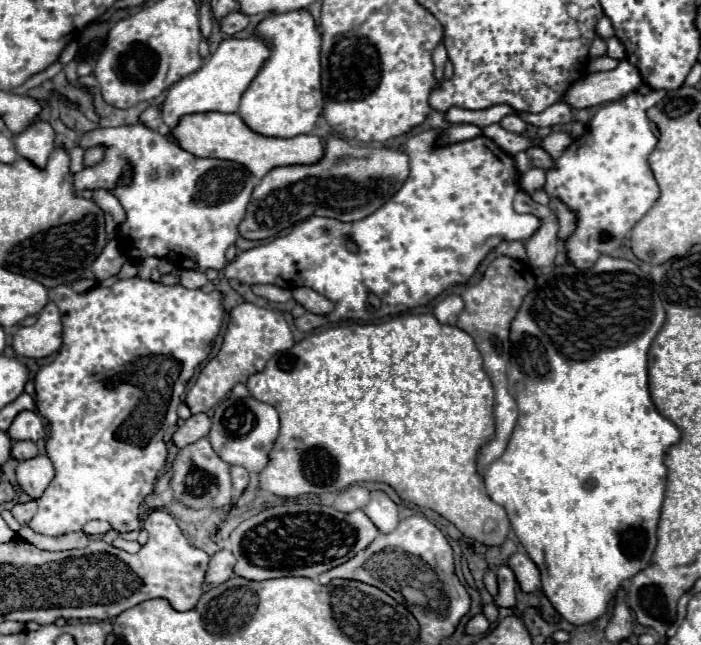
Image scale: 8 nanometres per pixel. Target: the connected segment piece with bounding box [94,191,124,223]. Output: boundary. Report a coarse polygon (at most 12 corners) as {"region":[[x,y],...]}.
{"region":[[94,191],[94,199],[118,223],[124,221],[124,209],[108,191]]}

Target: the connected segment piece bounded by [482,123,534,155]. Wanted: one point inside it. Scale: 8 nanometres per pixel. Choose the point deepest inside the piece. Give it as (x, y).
(512, 144)

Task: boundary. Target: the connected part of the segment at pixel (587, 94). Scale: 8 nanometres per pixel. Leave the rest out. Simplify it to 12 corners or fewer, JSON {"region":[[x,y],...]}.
{"region":[[626,59],[590,73],[564,95],[574,109],[622,99],[642,77]]}

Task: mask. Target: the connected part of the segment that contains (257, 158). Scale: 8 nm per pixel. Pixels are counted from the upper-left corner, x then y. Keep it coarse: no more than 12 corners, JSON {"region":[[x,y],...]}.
{"region":[[232,113],[184,115],[174,141],[262,179],[316,163],[316,135],[264,137]]}

